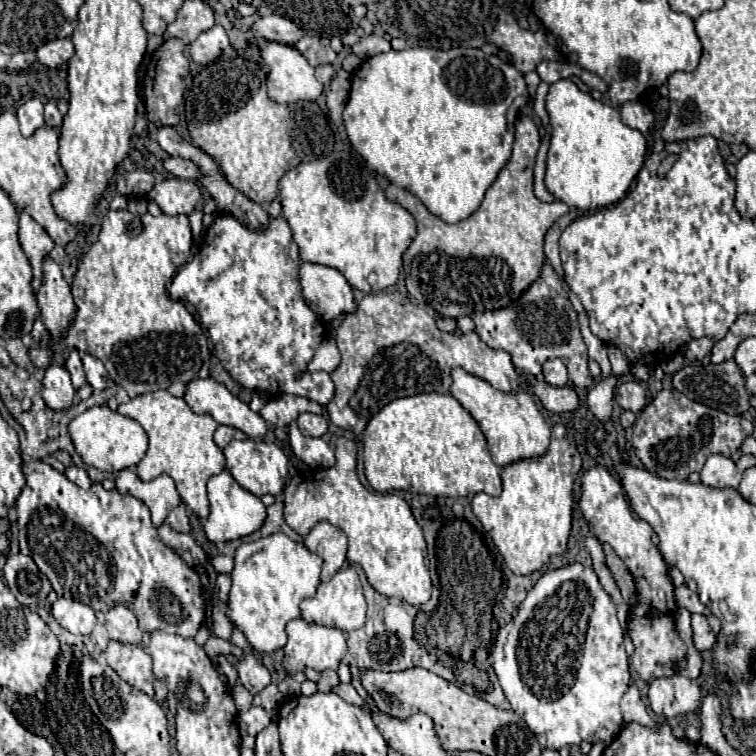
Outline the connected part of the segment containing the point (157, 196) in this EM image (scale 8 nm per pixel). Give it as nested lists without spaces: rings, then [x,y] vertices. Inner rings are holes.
[[[166,178],[162,182],[158,182],[152,192],[150,192],[150,200],[154,200],[164,214],[170,216],[178,216],[184,212],[184,204],[190,192],[190,212],[196,208],[198,200],[200,200],[200,188],[196,182],[188,182],[182,178]]]

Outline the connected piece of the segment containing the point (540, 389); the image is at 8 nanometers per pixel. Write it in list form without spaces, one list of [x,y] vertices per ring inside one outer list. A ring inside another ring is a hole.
[[[540,376],[536,380],[536,384],[532,384],[530,390],[536,396],[540,396],[540,400],[542,400],[542,404],[544,404],[546,410],[552,410],[552,412],[568,412],[568,410],[576,410],[578,408],[578,394],[570,386],[554,388],[554,386],[546,384],[544,378]]]

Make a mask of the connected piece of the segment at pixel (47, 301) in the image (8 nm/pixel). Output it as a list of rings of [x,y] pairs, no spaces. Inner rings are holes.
[[[46,256],[42,264],[42,286],[36,294],[40,318],[52,336],[60,336],[74,318],[74,300],[60,266]]]

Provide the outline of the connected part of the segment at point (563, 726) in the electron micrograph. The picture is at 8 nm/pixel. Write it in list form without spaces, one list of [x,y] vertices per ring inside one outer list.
[[[572,564],[546,572],[518,606],[512,616],[512,626],[506,626],[502,634],[498,634],[492,668],[512,710],[528,724],[540,748],[560,750],[564,746],[580,746],[584,740],[590,744],[610,744],[624,724],[620,698],[630,684],[624,634],[616,618],[616,608],[592,568]]]

